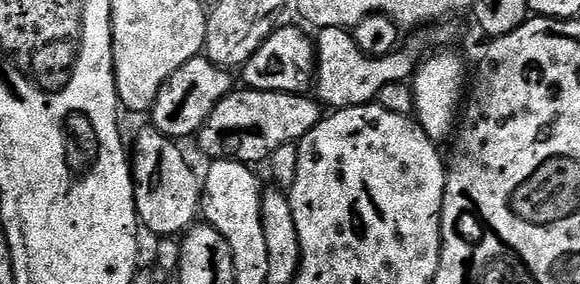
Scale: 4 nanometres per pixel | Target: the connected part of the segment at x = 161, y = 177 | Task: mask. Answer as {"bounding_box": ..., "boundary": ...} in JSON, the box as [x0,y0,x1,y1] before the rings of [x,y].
{"bounding_box":[130,126,203,237],"boundary":[[[146,126],[135,136],[135,152],[130,157],[131,177],[135,180],[135,205],[139,223],[159,237],[178,237],[200,219],[203,186],[200,173],[191,169],[176,141]]]}

